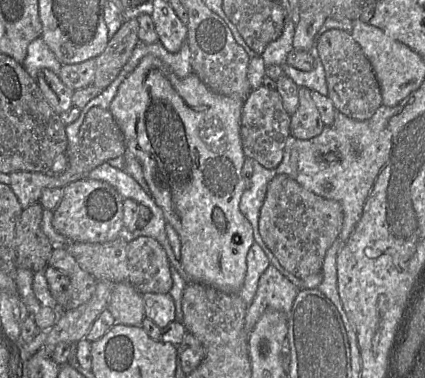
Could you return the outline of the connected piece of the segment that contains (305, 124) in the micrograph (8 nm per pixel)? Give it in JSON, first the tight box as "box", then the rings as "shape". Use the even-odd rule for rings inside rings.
{"box":[290,87,324,140],"shape":[[[307,87],[298,88],[299,103],[297,110],[290,116],[290,135],[308,140],[320,135],[324,123]]]}

